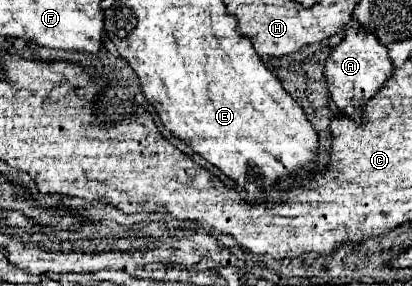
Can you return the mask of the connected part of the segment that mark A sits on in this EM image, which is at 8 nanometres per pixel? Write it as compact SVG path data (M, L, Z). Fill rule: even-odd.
M349 26L345 38L331 50L323 74L335 106L351 120L361 122L361 104L375 96L383 82L389 80L389 76L393 74L393 64L387 54L387 48L379 42L375 34L369 34L369 30L361 30L361 26Z

